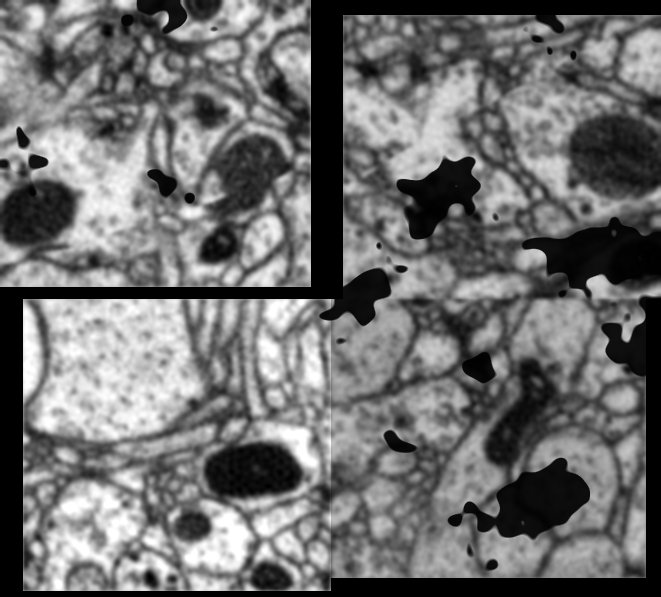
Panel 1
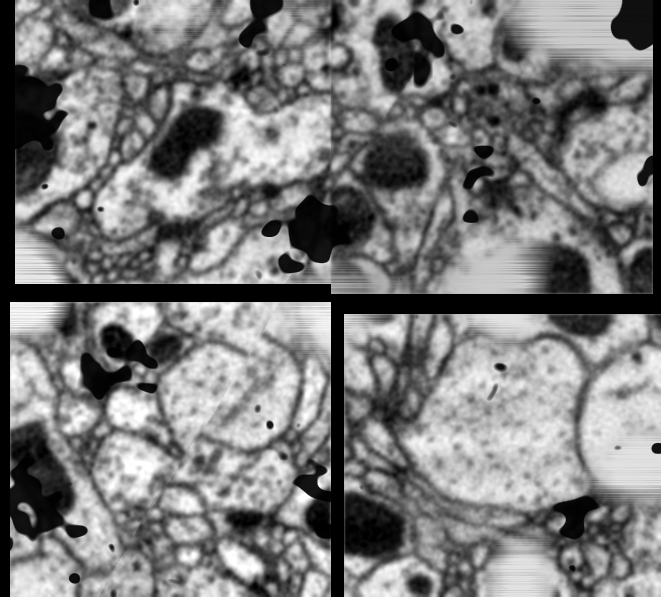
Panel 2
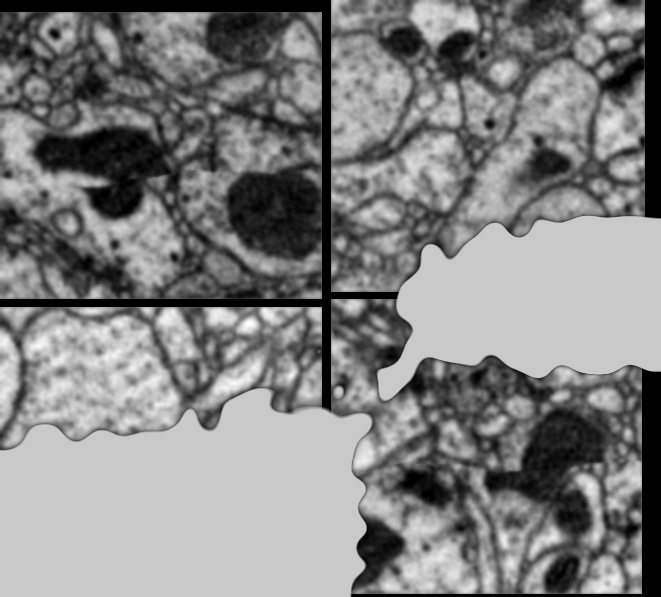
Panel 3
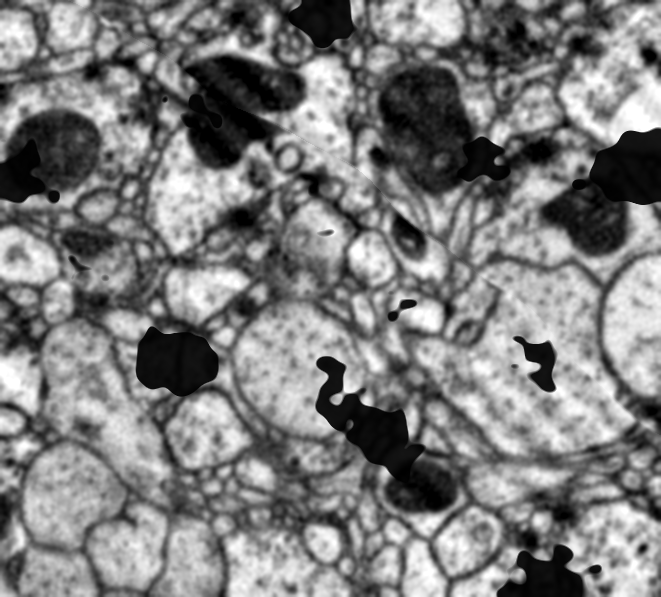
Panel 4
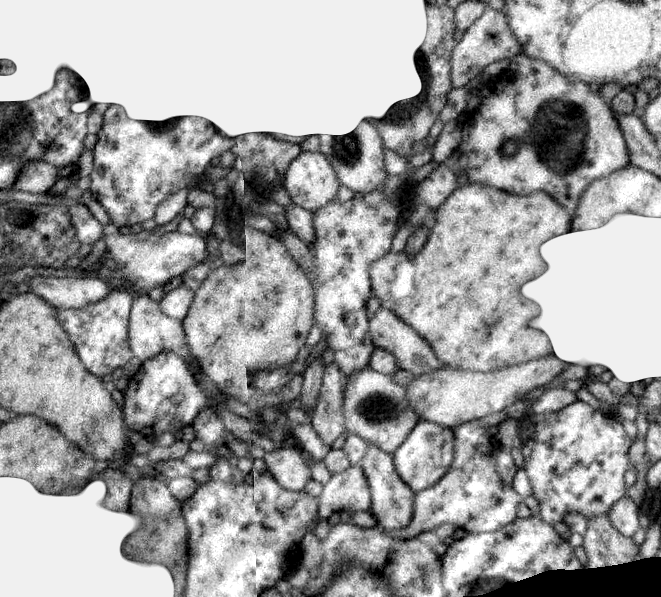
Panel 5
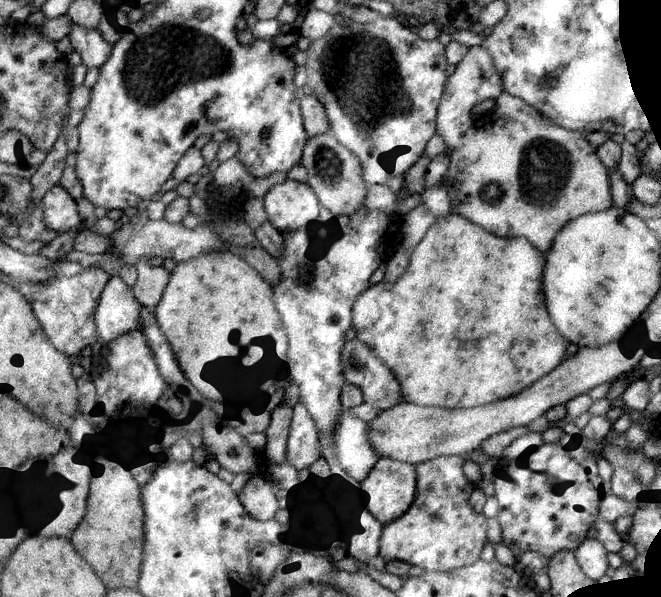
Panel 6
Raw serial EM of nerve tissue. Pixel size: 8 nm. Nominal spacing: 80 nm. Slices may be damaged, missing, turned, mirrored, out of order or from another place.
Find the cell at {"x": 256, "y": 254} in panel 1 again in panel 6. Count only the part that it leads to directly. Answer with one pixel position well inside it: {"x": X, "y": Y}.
{"x": 288, "y": 206}

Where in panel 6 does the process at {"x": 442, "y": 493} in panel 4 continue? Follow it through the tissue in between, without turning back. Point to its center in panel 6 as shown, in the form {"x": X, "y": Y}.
{"x": 354, "y": 454}

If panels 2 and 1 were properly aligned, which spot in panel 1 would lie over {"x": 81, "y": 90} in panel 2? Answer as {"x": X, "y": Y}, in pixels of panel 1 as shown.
{"x": 548, "y": 89}

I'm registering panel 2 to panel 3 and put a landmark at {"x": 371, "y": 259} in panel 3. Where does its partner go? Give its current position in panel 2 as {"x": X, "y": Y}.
{"x": 189, "y": 543}

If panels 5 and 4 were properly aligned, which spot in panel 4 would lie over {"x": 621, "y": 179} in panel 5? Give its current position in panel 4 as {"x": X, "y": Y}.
{"x": 652, "y": 259}

